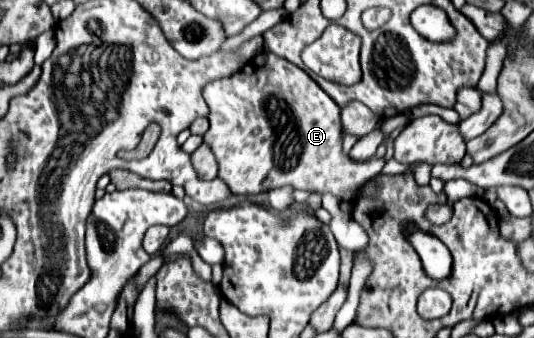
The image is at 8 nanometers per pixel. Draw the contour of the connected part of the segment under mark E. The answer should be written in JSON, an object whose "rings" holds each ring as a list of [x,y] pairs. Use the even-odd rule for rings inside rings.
{"rings":[[[261,50],[251,62],[229,78],[209,82],[203,90],[203,98],[209,106],[209,130],[203,140],[211,146],[217,164],[219,178],[229,186],[233,194],[249,196],[269,192],[273,188],[291,186],[307,190],[311,194],[333,194],[339,204],[345,202],[345,192],[359,190],[369,178],[383,170],[383,158],[373,156],[367,162],[355,162],[341,148],[339,130],[339,106],[321,90],[321,86],[299,66],[277,58],[275,54]]]}

